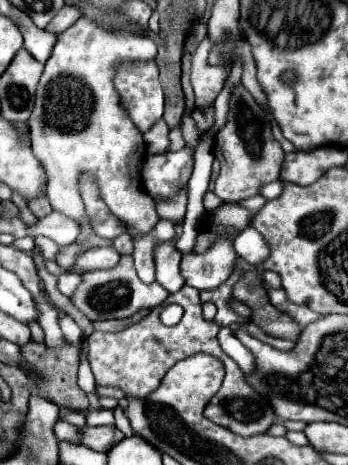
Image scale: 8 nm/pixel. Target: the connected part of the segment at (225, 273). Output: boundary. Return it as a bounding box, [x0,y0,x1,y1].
[180,227,240,291]

